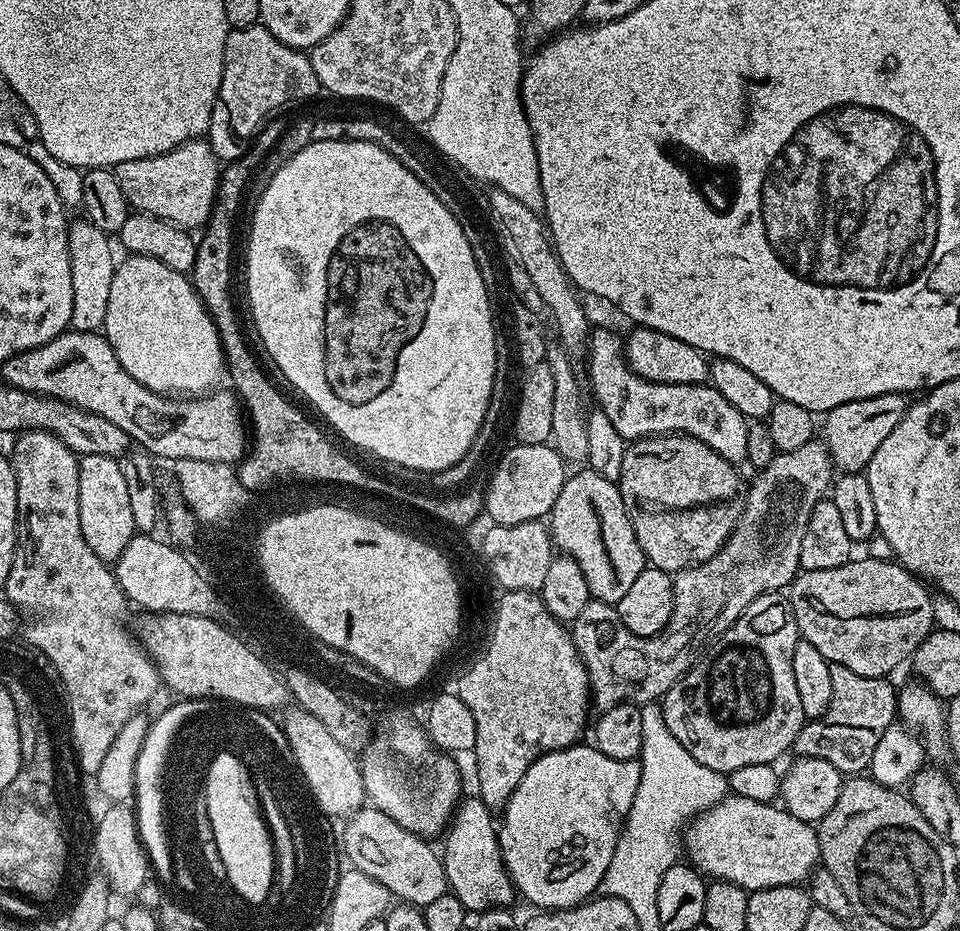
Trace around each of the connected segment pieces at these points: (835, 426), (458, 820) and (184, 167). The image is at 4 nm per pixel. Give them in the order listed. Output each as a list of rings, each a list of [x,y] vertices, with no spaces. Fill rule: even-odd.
[[[903,392],[882,394],[865,400],[846,402],[834,410],[830,410],[822,420],[822,439],[832,455],[832,463],[841,473],[863,473],[868,467],[870,458],[874,458],[874,450],[882,446],[882,441],[890,435],[890,430],[902,422],[908,412],[909,397]]]
[[[472,794],[469,800],[468,797],[461,799],[456,815],[453,816],[442,840],[442,843],[444,843],[444,848],[442,847],[444,873],[448,879],[451,895],[456,896],[458,902],[462,902],[464,909],[472,914],[486,912],[489,908],[508,908],[511,905],[511,900],[517,899],[518,896],[500,853],[498,824],[495,819],[492,821],[492,816],[494,816],[493,809],[486,807],[479,795]]]
[[[193,138],[187,140],[185,144],[179,144],[177,148],[169,152],[117,164],[114,171],[122,186],[122,194],[126,194],[128,199],[129,209],[157,216],[166,222],[177,224],[180,228],[200,230],[208,223],[212,213],[216,191],[220,185],[222,164],[216,159],[214,150],[209,146],[207,139]]]

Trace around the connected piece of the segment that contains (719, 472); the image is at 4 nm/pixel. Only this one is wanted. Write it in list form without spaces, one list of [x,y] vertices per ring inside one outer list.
[[[668,433],[667,436],[644,437],[627,445],[617,484],[635,536],[651,567],[675,574],[718,554],[744,509],[746,480],[740,477],[740,472],[737,465],[726,462],[722,454],[693,436]]]

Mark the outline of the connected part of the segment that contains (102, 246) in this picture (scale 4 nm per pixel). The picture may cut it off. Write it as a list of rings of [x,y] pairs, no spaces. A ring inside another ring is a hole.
[[[87,222],[73,223],[69,227],[70,272],[73,279],[74,307],[71,311],[70,326],[76,332],[99,331],[109,302],[110,285],[116,273],[116,257],[112,254],[109,235]]]

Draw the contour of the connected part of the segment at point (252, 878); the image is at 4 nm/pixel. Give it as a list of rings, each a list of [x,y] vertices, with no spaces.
[[[221,756],[216,760],[208,784],[214,842],[217,843],[228,884],[248,905],[263,905],[274,887],[272,875],[276,868],[278,872],[278,861],[273,852],[271,834],[265,824],[256,787],[251,784],[240,764],[228,756]]]

